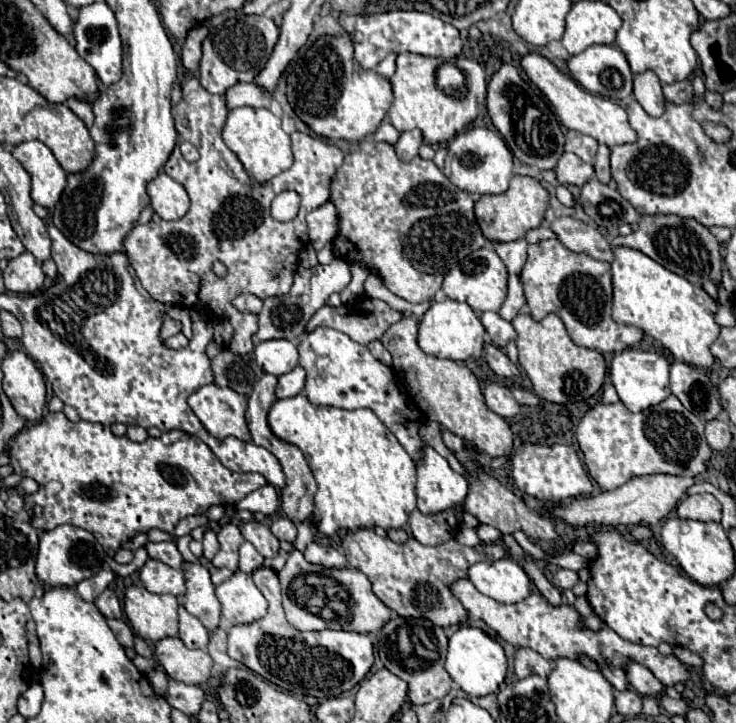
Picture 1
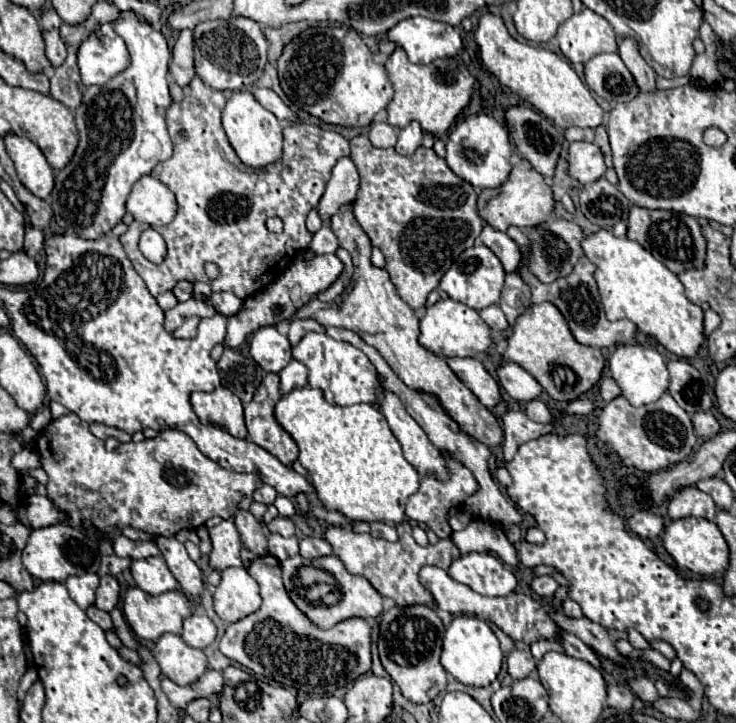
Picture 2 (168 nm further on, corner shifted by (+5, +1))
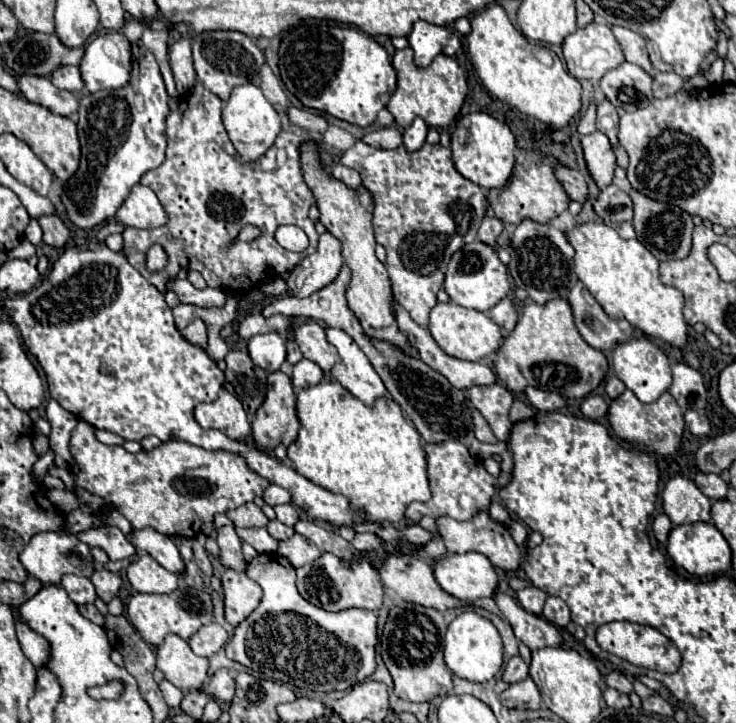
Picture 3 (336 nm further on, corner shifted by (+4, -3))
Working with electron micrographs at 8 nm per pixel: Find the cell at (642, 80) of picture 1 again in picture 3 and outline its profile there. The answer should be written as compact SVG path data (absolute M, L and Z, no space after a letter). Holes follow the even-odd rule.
M611 26L617 42L621 44L621 50L625 54L625 60L631 62L631 64L637 64L641 66L645 72L653 74L653 66L649 62L649 56L647 56L647 48L645 48L645 40L643 36L639 36L637 32L631 32L627 28L619 28L619 26Z

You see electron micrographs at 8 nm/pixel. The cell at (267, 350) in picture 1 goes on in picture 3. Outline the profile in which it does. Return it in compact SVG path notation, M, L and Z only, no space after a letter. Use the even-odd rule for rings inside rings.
M277 332L253 336L249 340L249 356L259 368L263 368L267 372L277 372L277 370L281 370L285 358L287 358L285 338Z

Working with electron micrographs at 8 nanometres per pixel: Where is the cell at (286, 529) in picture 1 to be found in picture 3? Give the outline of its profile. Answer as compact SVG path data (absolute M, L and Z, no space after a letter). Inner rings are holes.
M271 520L271 522L267 524L267 530L269 530L269 534L271 534L275 540L289 540L289 538L295 534L293 528L281 524L279 520Z

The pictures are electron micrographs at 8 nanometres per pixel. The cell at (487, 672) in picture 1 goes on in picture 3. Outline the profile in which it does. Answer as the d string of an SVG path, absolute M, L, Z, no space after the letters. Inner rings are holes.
M473 610L461 612L447 628L445 636L445 664L447 668L469 682L489 682L503 666L503 644L497 628Z

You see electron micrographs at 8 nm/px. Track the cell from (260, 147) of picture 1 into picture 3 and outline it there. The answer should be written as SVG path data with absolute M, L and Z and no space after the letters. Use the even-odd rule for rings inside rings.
M243 84L243 86L237 86L231 92L231 98L225 102L223 124L239 156L245 162L255 162L261 156L265 156L265 152L271 148L277 134L281 132L281 114L267 102L263 92L255 84Z

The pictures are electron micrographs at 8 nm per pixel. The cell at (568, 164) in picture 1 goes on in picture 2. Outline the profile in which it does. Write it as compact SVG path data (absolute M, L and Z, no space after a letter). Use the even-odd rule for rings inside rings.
M574 142L568 150L570 174L582 184L592 184L600 180L606 172L604 156L594 142Z

